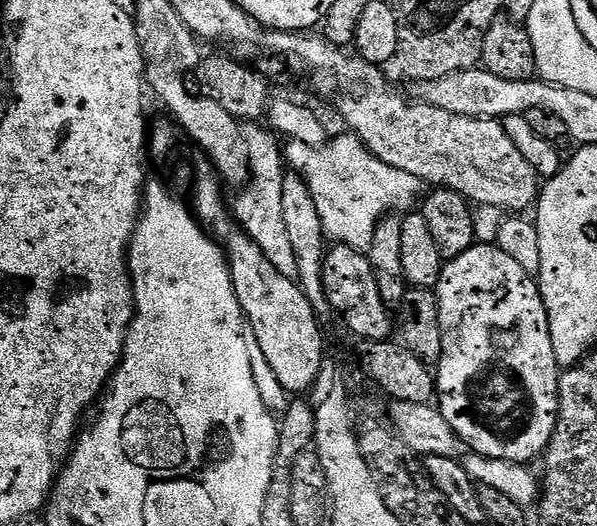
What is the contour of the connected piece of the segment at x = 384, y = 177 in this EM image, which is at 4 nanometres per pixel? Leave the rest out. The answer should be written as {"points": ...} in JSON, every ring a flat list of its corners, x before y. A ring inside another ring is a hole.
{"points":[[345,135,327,139,318,147,301,145,300,152,310,159,310,165,302,164,296,172,310,188,325,235,334,244,368,250,372,246,372,234,376,234,376,226,385,216,402,210,398,208,413,209,419,203,420,182,412,174,382,162,357,136]]}

